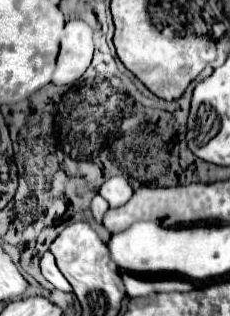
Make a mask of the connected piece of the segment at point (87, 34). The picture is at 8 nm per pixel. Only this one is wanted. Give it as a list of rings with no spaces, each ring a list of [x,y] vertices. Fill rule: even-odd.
[[[69,21],[63,29],[61,51],[53,73],[55,85],[73,85],[87,71],[93,57],[93,29],[85,21]]]

